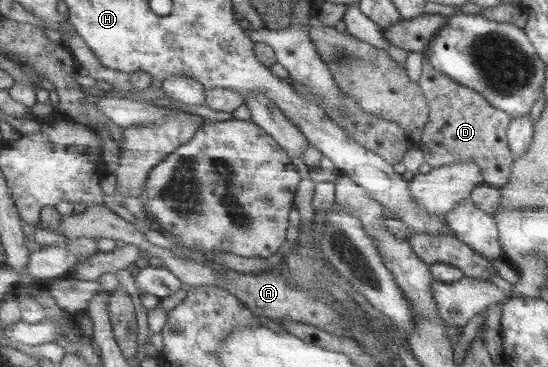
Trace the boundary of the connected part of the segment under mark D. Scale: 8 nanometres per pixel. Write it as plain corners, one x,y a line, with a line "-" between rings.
422,57
421,76
417,82
428,106
428,121
422,128
418,149
431,168
451,163
477,163
483,182
495,188
505,185
511,176
513,158
506,137
510,116
490,107
477,91
463,87
435,71

